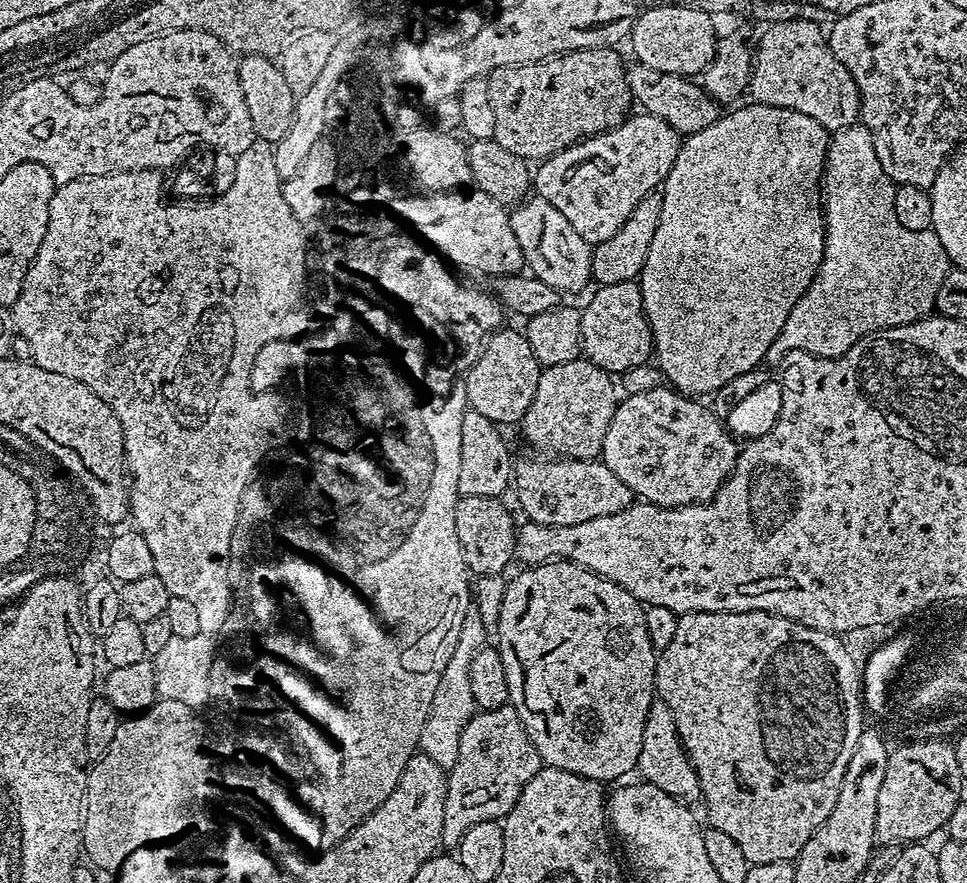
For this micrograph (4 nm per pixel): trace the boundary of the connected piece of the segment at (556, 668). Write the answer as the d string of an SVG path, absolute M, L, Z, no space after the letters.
M549 560L546 564L533 564L520 571L524 572L508 580L506 598L502 598L502 614L494 632L495 635L500 635L498 651L502 658L502 666L506 666L508 699L512 707L518 710L518 718L522 718L522 726L526 726L526 734L530 734L530 742L534 742L541 761L547 767L566 770L570 774L578 774L582 778L601 782L609 782L608 780L620 782L631 777L628 775L637 771L638 754L642 754L642 730L646 726L646 714L650 714L652 701L657 699L658 649L650 642L650 634L646 634L645 605L636 600L634 594L622 590L622 586L618 586L613 580L602 578L569 560Z

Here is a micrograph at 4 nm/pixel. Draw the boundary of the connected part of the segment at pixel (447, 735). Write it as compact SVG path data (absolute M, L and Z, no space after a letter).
M469 610L462 622L462 634L454 654L450 654L450 662L446 662L446 670L442 670L438 678L438 690L434 690L434 702L426 718L426 726L422 726L419 751L434 758L434 762L438 762L440 768L445 770L452 769L454 762L458 762L458 744L462 742L462 732L466 730L466 722L470 722L470 718L478 711L470 686L470 662L474 654L485 647L487 640L484 639L487 636L490 636L490 632L484 626L484 617L479 611Z

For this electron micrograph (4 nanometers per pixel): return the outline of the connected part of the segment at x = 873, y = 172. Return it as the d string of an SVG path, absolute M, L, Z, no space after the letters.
M863 122L831 133L822 177L822 211L824 214L824 253L822 262L802 298L794 302L790 318L786 318L772 352L783 358L790 350L806 350L815 356L841 356L861 336L883 328L906 326L933 315L938 286L946 278L950 261L942 242L931 230L906 230L894 214L897 185L882 170L870 130Z

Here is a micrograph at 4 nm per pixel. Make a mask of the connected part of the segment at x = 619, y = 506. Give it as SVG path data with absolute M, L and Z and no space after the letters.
M528 456L514 464L514 492L520 499L520 508L533 524L542 526L578 526L578 522L590 522L590 518L602 518L618 514L634 503L630 486L614 474L599 459L574 460L551 458L535 460Z

